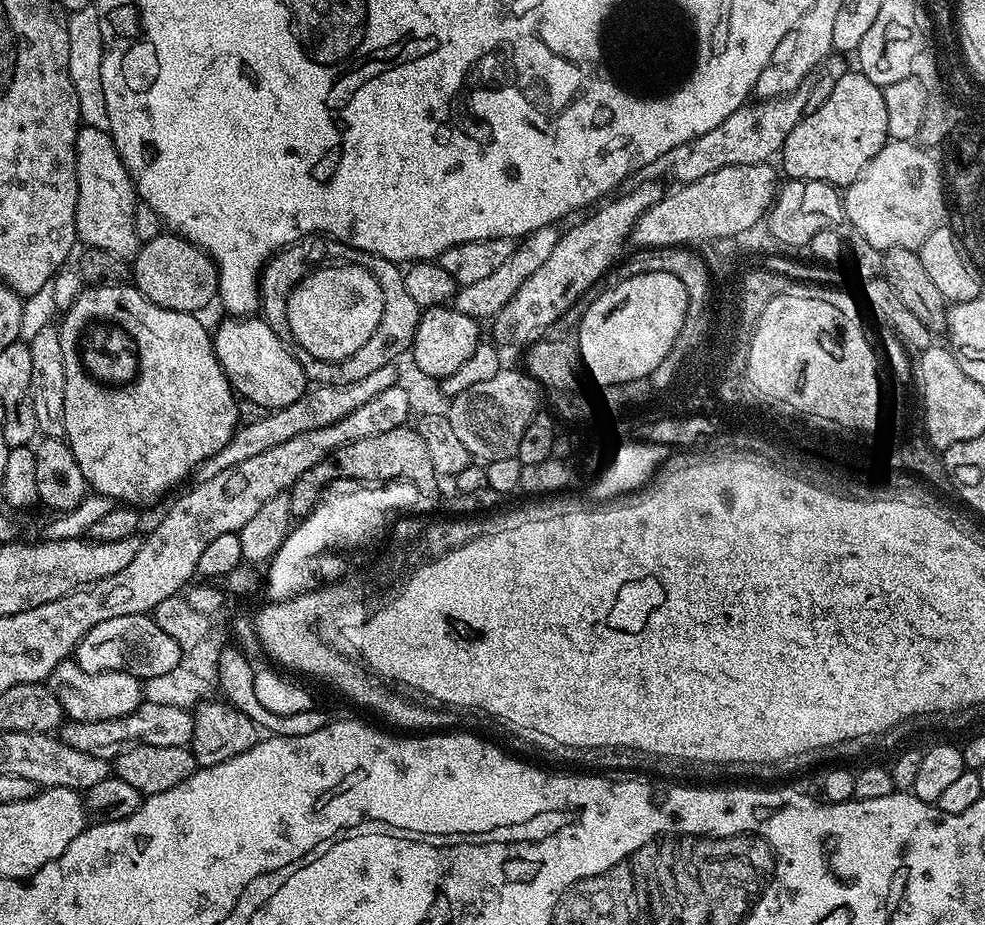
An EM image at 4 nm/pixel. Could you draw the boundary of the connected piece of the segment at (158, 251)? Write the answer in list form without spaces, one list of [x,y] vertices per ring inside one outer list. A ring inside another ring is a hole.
[[[161,234],[141,243],[140,252],[130,264],[131,283],[154,306],[179,312],[203,313],[208,303],[217,299],[216,263],[198,246],[175,234]]]

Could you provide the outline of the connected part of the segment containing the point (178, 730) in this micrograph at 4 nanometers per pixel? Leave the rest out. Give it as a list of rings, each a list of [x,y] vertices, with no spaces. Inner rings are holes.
[[[147,702],[140,704],[122,718],[106,718],[106,722],[68,720],[58,732],[60,739],[74,746],[74,750],[83,750],[86,754],[94,754],[94,758],[102,758],[109,762],[115,761],[118,754],[122,754],[127,748],[133,748],[136,744],[186,748],[191,745],[193,734],[194,718],[189,709],[158,706]]]

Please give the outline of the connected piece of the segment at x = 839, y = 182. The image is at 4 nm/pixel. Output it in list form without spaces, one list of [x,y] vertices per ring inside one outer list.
[[[858,70],[844,72],[829,90],[828,97],[814,108],[786,138],[782,149],[785,177],[837,186],[850,185],[889,141],[884,89],[870,82],[870,78]]]

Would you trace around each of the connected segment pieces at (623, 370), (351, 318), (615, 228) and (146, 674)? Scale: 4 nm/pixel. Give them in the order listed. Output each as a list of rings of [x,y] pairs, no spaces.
[[[670,272],[638,274],[619,283],[606,289],[582,312],[587,317],[583,333],[585,359],[601,381],[643,378],[644,372],[650,372],[664,356],[676,330],[682,329],[686,314],[686,288]]]
[[[338,262],[317,267],[292,288],[286,302],[289,335],[315,360],[345,360],[356,353],[377,329],[384,309],[381,287],[364,267]]]
[[[652,178],[645,181],[645,184],[630,189],[625,196],[617,195],[612,198],[617,200],[609,199],[600,206],[602,208],[595,209],[597,212],[593,216],[586,217],[581,224],[574,225],[569,232],[565,231],[561,235],[558,246],[554,246],[546,263],[535,274],[530,274],[526,282],[522,282],[518,294],[514,294],[514,298],[510,298],[510,302],[506,302],[506,306],[502,306],[502,310],[491,321],[491,339],[497,345],[532,346],[551,323],[573,311],[572,303],[587,288],[594,287],[603,278],[604,271],[619,258],[624,243],[629,243],[638,218],[642,218],[642,214],[650,210],[650,206],[660,201],[662,189],[656,185],[659,183]]]
[[[122,614],[122,618],[106,618],[106,622],[98,622],[94,630],[90,630],[78,642],[74,659],[82,670],[87,672],[129,672],[141,681],[158,678],[158,674],[167,674],[170,670],[181,667],[182,651],[178,642],[170,638],[158,622],[148,614]]]

